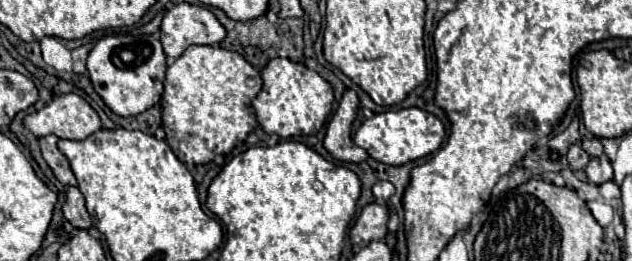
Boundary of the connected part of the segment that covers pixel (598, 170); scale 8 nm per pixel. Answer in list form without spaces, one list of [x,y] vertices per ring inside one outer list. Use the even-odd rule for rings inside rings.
[[[605,154],[599,158],[591,158],[589,166],[585,168],[585,174],[587,174],[587,180],[597,184],[597,186],[613,180],[613,168],[611,168],[609,158]]]

